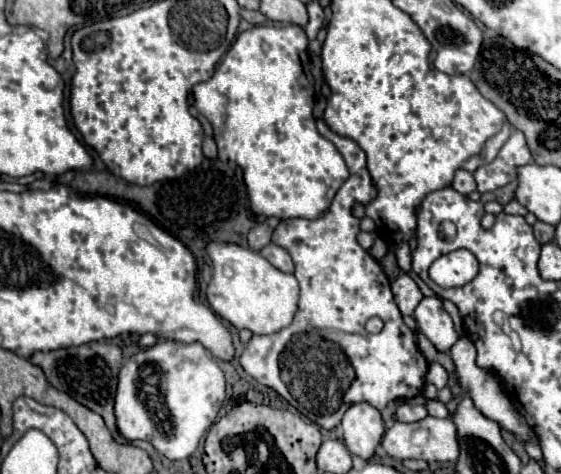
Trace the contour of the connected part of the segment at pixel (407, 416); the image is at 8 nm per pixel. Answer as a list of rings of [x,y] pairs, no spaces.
[[[403,402],[403,404],[397,408],[397,420],[403,420],[403,422],[421,420],[423,416],[425,416],[425,408],[423,408],[423,406],[411,406],[411,404]]]

